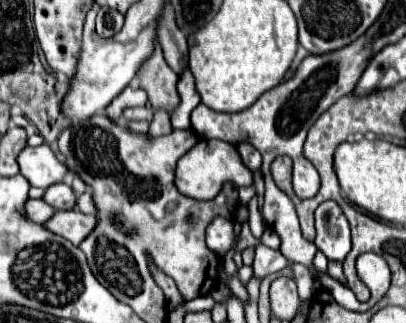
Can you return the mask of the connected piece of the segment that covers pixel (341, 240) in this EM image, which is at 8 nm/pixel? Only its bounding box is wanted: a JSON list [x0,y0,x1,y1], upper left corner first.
[314,200,350,260]

